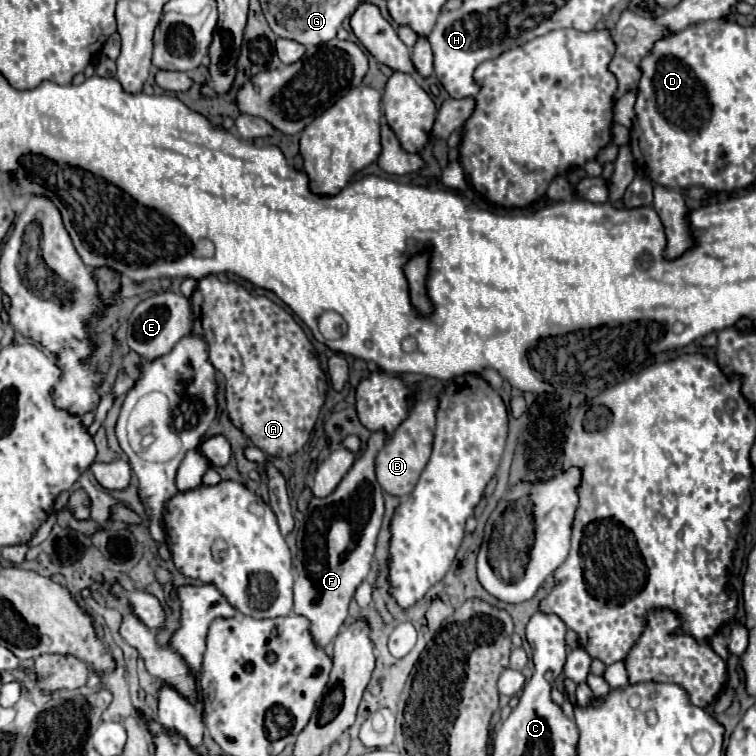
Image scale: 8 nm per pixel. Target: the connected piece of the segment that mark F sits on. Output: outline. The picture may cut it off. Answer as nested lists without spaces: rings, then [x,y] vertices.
[[[375,432],[369,438],[369,446],[353,468],[345,474],[333,494],[325,498],[313,498],[305,514],[305,532],[297,540],[295,566],[295,614],[305,616],[311,626],[313,642],[325,648],[341,630],[349,602],[357,586],[371,570],[375,554],[375,540],[383,520],[383,488],[375,476],[375,456],[385,446],[385,434]]]

